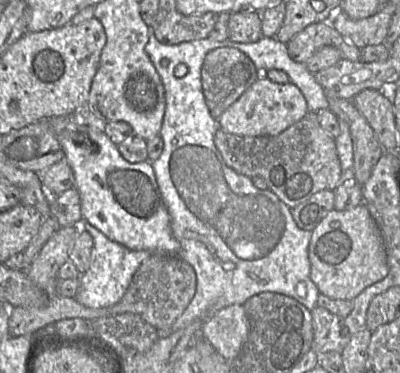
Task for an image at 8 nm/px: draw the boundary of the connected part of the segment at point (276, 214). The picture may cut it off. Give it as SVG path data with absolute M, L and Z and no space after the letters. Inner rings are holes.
M152 26L150 27L146 52L165 90L165 114L159 133L164 143L163 151L157 160L150 163L170 216L172 234L180 244L179 251L175 255L190 264L196 273L196 293L183 314L173 323L170 332L180 330L195 320L205 323L219 310L233 304L243 305L250 297L267 291L292 297L309 310L317 306L319 290L310 278L311 267L308 255L312 231L300 229L292 217L292 209L272 191L256 188L251 178L229 168L215 146L214 136L219 126L218 121L211 116L205 102L202 88L202 65L207 53L222 47L236 48L245 53L263 75L271 69L286 72L290 82L300 89L306 99L308 112L328 108L325 91L316 81L315 74L308 70L305 63L293 60L288 54L287 43L279 41L276 37L262 36L254 43L205 38L177 45L165 45L157 40L152 32ZM179 64L185 64L188 67L188 72L183 77L175 75L175 68Z

